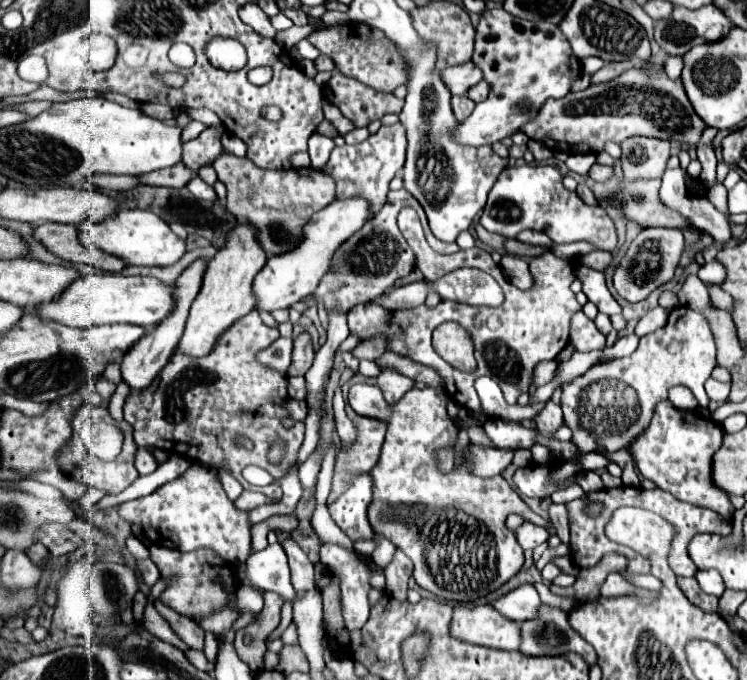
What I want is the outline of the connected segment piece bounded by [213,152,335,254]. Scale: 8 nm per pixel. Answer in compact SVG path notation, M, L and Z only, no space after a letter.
M223 152L213 168L227 186L227 212L249 220L259 230L259 242L267 254L281 254L295 248L301 240L301 228L311 214L323 210L335 200L335 182L321 170L263 170L249 158L237 158Z

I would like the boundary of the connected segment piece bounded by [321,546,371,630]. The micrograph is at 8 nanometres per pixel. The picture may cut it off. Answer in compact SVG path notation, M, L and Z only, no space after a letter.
M323 546L321 562L341 578L341 608L345 626L357 630L369 620L369 572L363 560L341 546Z

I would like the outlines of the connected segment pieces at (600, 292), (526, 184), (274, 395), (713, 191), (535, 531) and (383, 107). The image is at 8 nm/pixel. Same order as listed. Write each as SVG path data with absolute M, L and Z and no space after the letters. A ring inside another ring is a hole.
M577 260L573 262L573 266L575 266L575 276L581 280L583 292L589 298L589 302L593 302L599 308L599 312L603 312L607 316L621 314L621 306L611 296L607 284L605 284L605 274L597 272L597 270L589 268L589 266L583 266Z
M543 164L505 168L489 192L479 224L483 224L485 230L505 238L517 238L517 234L523 230L539 230L545 232L555 244L583 240L611 254L617 250L617 230L605 208L599 204L585 204L577 192L569 192L563 186L563 176L557 168Z
M251 310L247 316L235 322L235 326L231 326L223 338L219 338L219 346L215 346L211 354L203 358L183 358L179 350L175 350L171 354L171 362L159 372L159 382L143 390L135 402L127 402L125 398L123 414L125 420L135 428L137 446L161 448L179 456L195 454L193 462L203 462L217 470L231 470L245 490L281 498L277 480L295 462L297 450L303 444L305 426L303 422L297 422L289 430L283 428L281 418L287 416L287 410L283 410L287 400L287 378L255 360L255 354L277 338L277 328L265 326L259 314ZM241 434L253 440L255 448L251 452L233 442L233 438ZM275 442L285 444L285 460L281 460L281 464L271 464L267 460L267 452ZM249 464L265 468L273 476L273 482L263 488L251 486L241 476L241 470Z
M717 184L717 186L709 188L709 192L707 192L707 200L709 200L717 210L727 212L727 210L725 210L725 208L727 208L727 190L725 190L723 184Z
M523 522L517 530L515 530L515 536L517 536L517 542L523 550L533 550L537 548L539 544L547 542L549 534L543 526L535 526L531 522Z
M333 72L323 88L323 96L357 128L363 128L373 120L381 120L385 114L399 114L403 108L403 100L393 94L377 92L355 78L343 76L341 72Z

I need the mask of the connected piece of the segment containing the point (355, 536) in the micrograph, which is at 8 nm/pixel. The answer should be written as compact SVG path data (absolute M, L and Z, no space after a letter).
M361 474L353 480L341 498L329 506L329 512L335 524L351 536L353 542L357 540L373 540L373 530L367 520L367 504L371 502L371 476Z

